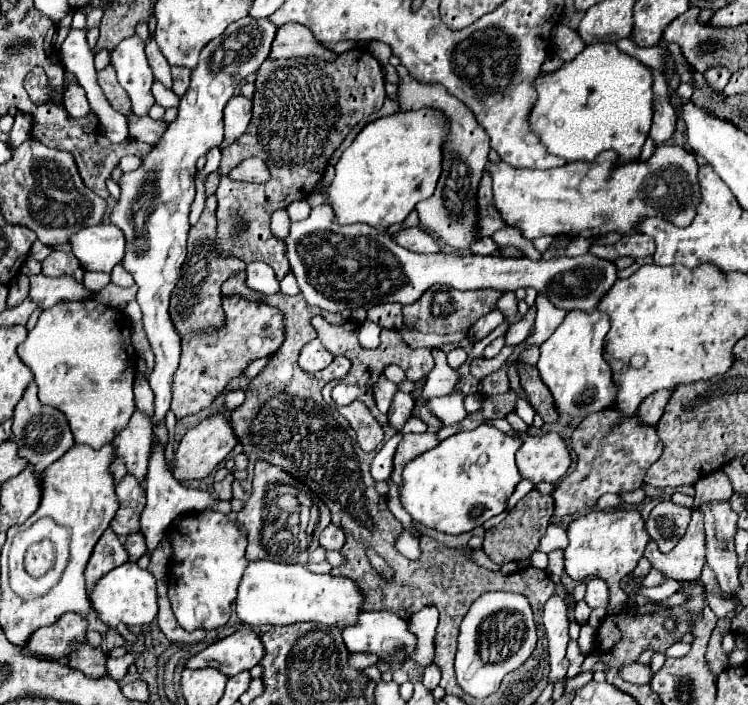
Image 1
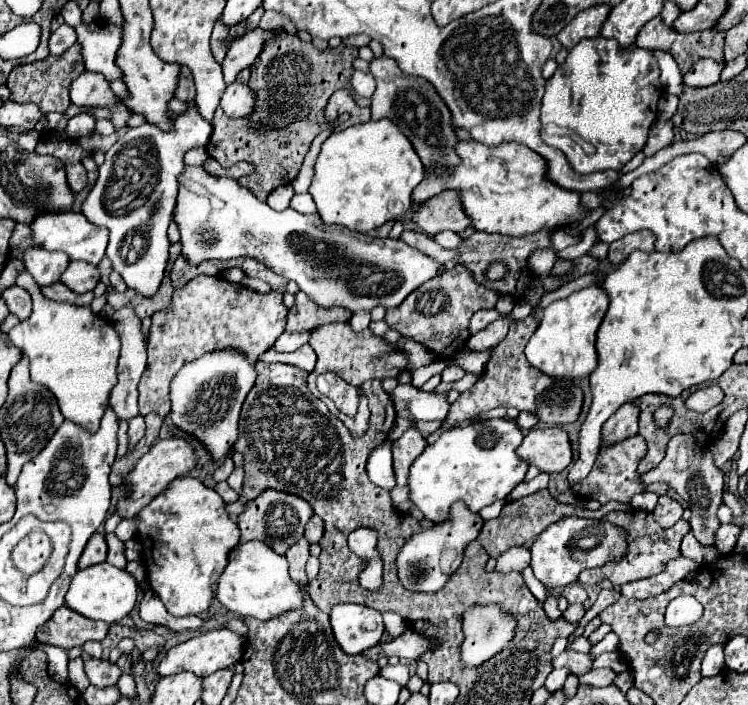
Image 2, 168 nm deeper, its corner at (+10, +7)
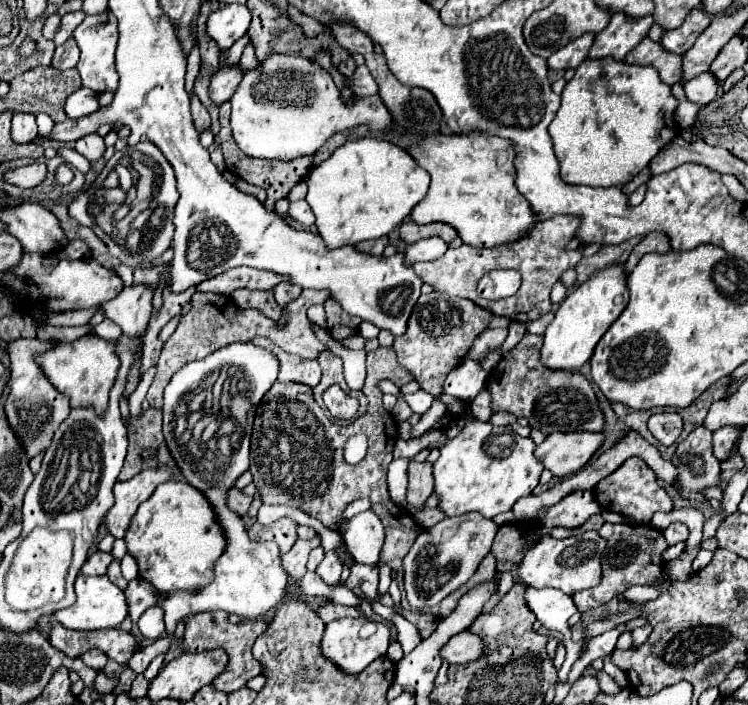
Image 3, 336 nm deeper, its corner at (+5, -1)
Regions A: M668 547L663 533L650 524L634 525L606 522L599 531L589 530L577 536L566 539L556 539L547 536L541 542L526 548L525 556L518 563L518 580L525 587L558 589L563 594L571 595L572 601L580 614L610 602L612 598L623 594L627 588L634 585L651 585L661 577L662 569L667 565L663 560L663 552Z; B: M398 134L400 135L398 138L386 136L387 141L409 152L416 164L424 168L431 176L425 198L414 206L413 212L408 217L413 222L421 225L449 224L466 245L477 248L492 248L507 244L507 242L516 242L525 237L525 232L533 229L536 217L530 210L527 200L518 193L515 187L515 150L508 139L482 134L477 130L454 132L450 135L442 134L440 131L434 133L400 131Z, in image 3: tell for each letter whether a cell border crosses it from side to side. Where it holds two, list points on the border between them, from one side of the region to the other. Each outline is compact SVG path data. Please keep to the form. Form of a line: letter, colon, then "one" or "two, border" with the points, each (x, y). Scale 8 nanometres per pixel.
A: two, border (598, 531), (605, 541), (599, 559), (599, 582), (571, 595)
B: one

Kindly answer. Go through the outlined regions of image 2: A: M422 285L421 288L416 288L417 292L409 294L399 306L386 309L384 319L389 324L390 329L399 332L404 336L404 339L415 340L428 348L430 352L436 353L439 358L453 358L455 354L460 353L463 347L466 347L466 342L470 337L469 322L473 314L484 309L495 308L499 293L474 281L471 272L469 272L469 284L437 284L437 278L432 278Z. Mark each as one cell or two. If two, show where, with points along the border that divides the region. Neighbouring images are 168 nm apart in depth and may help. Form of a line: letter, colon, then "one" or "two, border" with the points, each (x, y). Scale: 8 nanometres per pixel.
A: one

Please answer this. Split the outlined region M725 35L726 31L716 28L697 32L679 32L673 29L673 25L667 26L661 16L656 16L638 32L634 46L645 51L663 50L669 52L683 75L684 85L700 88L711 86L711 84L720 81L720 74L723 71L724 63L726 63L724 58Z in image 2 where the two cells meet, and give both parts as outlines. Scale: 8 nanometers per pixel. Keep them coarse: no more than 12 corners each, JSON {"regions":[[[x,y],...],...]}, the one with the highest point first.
{"regions":[[[661,16],[634,46],[669,52],[681,75],[702,58],[726,63],[726,31],[679,32]],[[702,58],[683,75],[684,85],[711,86],[720,81],[724,63]]]}

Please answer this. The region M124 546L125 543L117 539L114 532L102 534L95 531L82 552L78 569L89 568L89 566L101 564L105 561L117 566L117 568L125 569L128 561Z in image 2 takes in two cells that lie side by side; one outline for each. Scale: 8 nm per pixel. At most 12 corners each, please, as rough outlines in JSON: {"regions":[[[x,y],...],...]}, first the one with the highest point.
{"regions":[[[106,533],[89,538],[78,569],[107,561]],[[114,532],[106,533],[107,561],[125,569],[125,543]]]}

